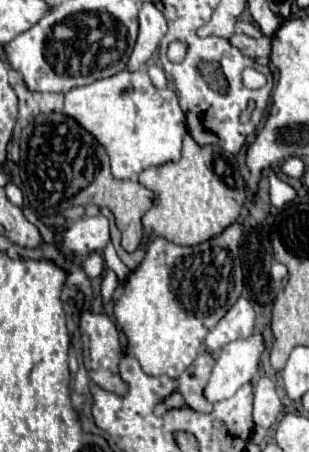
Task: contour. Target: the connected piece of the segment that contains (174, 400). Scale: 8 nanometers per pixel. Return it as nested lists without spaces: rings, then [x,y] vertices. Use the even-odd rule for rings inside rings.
[[[171,393],[169,397],[165,397],[165,399],[155,407],[155,413],[157,413],[157,415],[163,415],[163,413],[167,413],[169,409],[187,409],[187,403],[185,403],[185,399],[183,399],[181,393]]]

